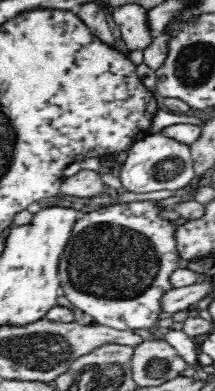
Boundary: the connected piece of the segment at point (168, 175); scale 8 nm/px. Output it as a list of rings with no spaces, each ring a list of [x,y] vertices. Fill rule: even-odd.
[[[161,132],[151,133],[130,148],[124,166],[120,168],[119,178],[124,190],[130,192],[176,191],[190,187],[196,180],[190,145],[164,136]]]

